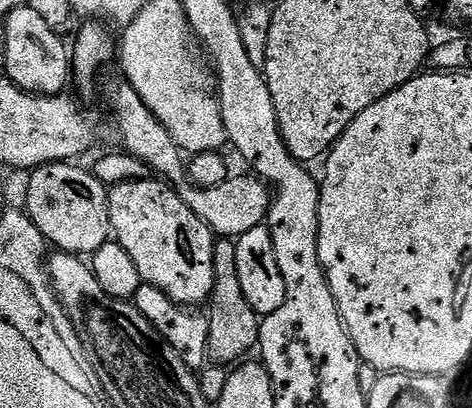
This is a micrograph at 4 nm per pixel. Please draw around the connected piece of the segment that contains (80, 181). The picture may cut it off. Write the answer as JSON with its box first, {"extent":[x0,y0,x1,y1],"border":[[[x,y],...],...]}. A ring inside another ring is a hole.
{"extent":[25,162,112,257],"border":[[[74,162],[46,163],[44,167],[34,168],[30,172],[31,180],[27,183],[27,207],[25,214],[31,218],[33,225],[41,229],[43,238],[52,248],[68,255],[90,257],[101,245],[105,245],[112,238],[111,222],[109,221],[108,188],[87,168],[75,167]]]}

